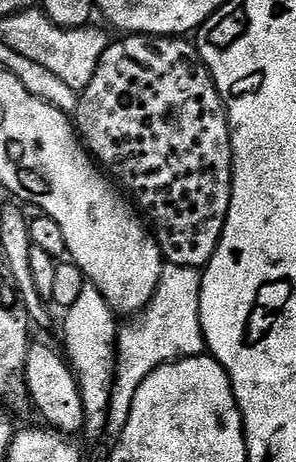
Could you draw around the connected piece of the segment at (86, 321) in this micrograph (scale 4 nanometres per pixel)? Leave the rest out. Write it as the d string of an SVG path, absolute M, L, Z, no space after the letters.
M86 283L83 291L79 291L79 299L75 299L75 303L71 303L64 310L65 313L65 349L63 348L64 356L67 358L70 365L73 366L73 372L77 375L77 382L81 388L81 398L83 399L83 411L85 412L85 428L84 436L89 436L91 440L97 441L101 436L106 436L107 433L107 411L111 403L111 387L113 386L113 376L115 375L115 367L117 366L117 335L119 332L119 321L115 316L112 307L105 301L105 296L98 291L96 285Z

